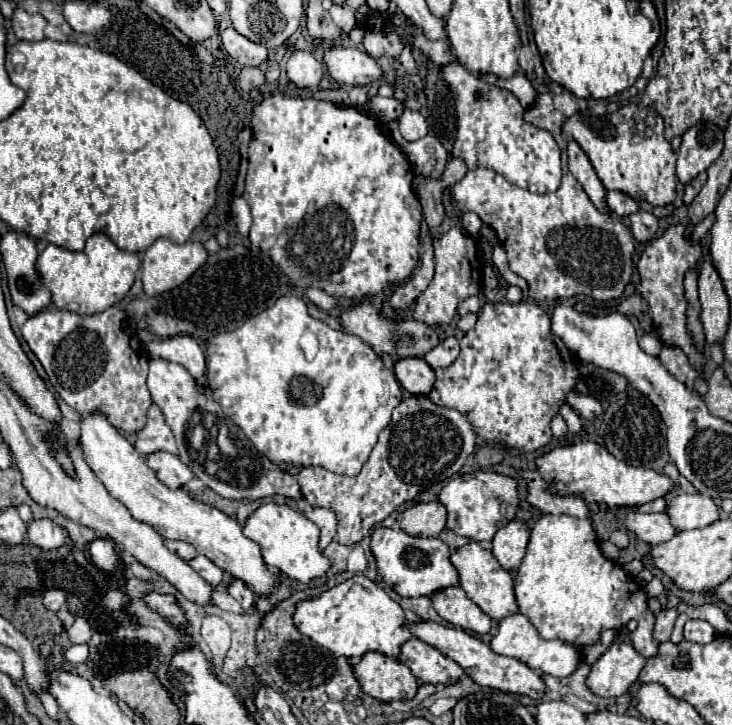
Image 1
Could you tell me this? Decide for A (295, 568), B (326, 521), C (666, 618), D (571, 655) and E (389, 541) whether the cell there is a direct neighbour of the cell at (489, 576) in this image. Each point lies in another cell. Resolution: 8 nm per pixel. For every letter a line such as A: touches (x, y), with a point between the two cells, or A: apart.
A: apart
B: apart
C: apart
D: touches (508, 615)
E: touches (454, 567)

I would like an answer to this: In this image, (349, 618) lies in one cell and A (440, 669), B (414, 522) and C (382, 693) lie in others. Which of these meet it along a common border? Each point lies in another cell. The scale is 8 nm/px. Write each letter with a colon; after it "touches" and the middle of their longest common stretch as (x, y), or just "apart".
A: touches (402, 645)
B: apart
C: touches (378, 652)

